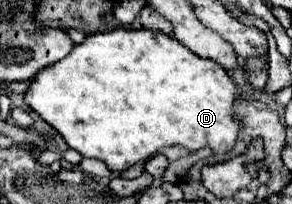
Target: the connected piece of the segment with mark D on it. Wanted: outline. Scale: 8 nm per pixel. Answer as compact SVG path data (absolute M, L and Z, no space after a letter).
M125 28L89 34L69 56L37 72L25 94L27 106L49 122L67 140L69 148L87 158L103 160L111 172L127 170L167 146L183 146L189 152L211 148L215 154L233 150L243 128L243 120L241 126L235 120L237 100L239 86L217 62L195 56L171 36Z

